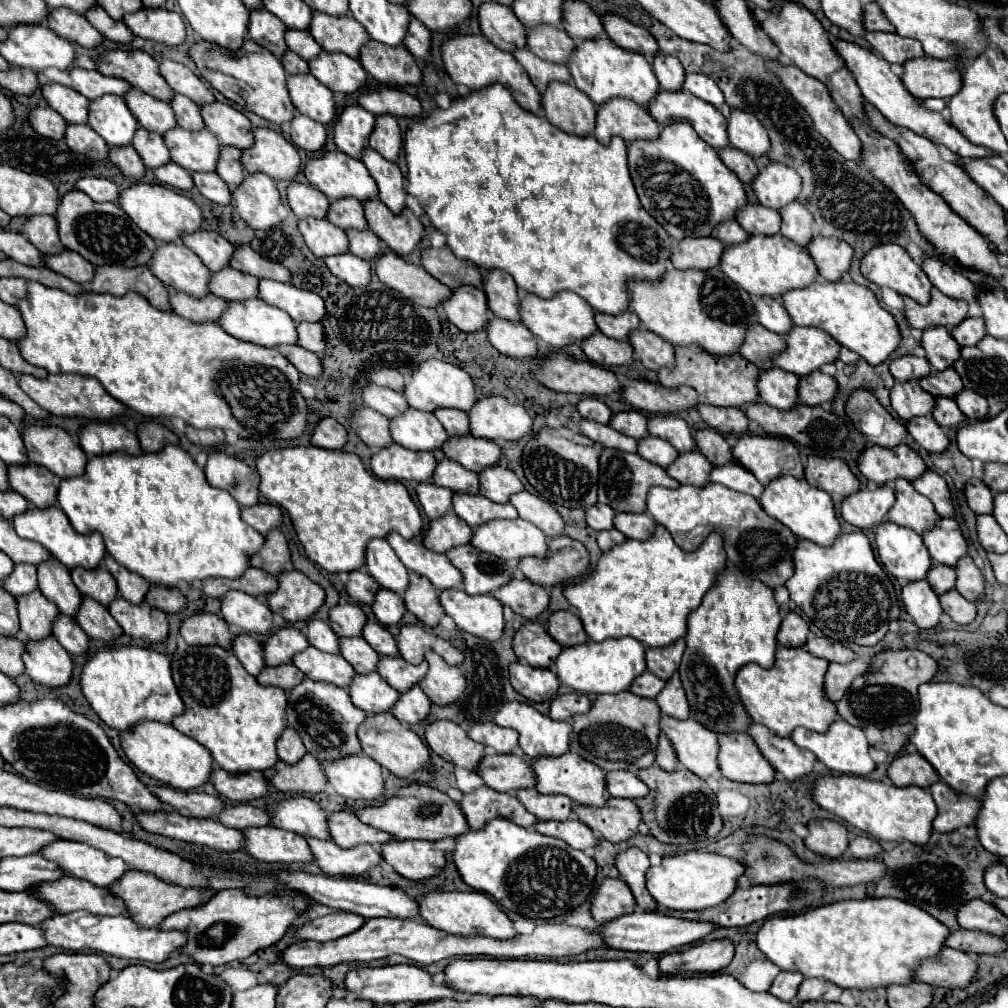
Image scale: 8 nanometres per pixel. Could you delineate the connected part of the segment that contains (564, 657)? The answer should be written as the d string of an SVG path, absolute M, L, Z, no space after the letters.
M608 638L606 642L584 642L578 646L566 646L554 660L554 672L564 686L576 692L596 696L596 694L618 694L628 690L632 680L646 670L644 646L634 638Z

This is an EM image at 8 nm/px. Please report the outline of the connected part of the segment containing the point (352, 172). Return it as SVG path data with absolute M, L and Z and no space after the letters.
M338 150L324 152L312 158L302 168L304 176L312 186L324 192L328 198L354 196L360 202L376 198L376 182L358 158L350 158Z

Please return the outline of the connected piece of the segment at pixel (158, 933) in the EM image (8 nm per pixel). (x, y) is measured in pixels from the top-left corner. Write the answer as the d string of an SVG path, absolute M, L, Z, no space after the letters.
M70 912L56 914L54 918L42 922L42 932L48 944L66 950L94 950L100 954L110 954L116 958L134 958L140 962L164 962L174 952L186 944L186 932L180 930L158 930L142 928L128 916L96 916L90 912Z

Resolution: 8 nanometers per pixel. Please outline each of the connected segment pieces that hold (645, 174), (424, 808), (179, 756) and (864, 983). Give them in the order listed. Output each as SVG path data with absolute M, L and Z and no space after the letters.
M670 122L670 126L660 126L658 140L634 140L628 142L628 168L640 198L642 208L674 238L682 240L688 236L710 236L710 230L724 220L734 218L736 210L746 204L744 184L738 176L724 166L718 152L712 146L706 146L694 128L688 122Z
M412 782L404 788L400 788L394 796L386 798L378 806L364 806L364 808L348 806L348 810L352 814L356 814L362 822L366 822L382 832L388 832L392 838L398 838L398 840L410 840L410 838L440 840L446 836L456 838L470 830L466 824L466 818L462 816L460 806L454 800L450 800L444 792L440 792L432 786L420 784L420 782Z
M138 722L134 730L120 732L120 746L140 772L146 772L160 784L172 786L176 790L192 790L202 786L210 778L214 766L210 752L202 744L178 732L174 726L166 726L164 722Z
M894 898L840 900L796 916L770 916L758 930L758 948L780 970L824 978L842 988L876 988L914 980L918 960L936 956L950 930L934 916Z

